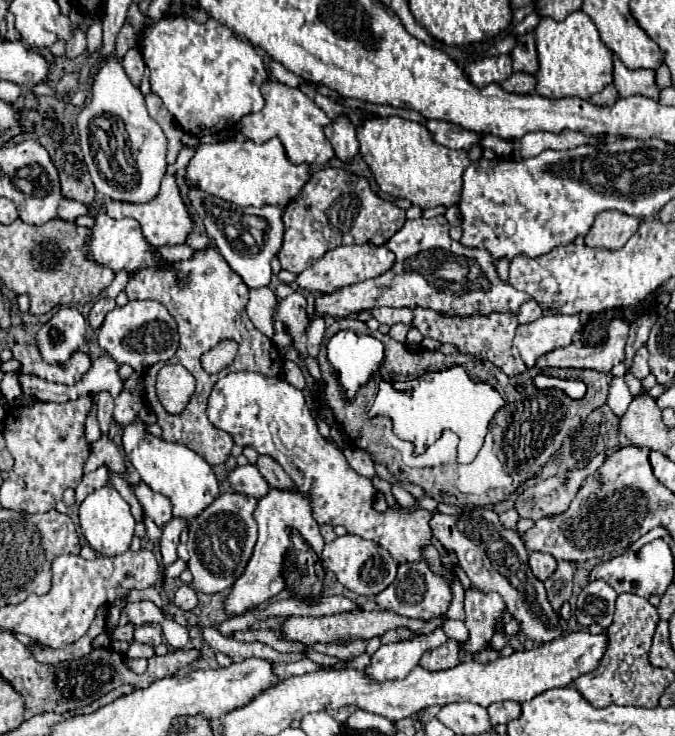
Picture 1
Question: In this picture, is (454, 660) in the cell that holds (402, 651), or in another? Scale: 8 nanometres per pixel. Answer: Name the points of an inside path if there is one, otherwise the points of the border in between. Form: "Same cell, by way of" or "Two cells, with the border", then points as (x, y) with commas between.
Two cells, with the border (419, 665), (420, 660), (422, 659), (422, 656), (424, 655), (424, 652), (426, 652), (427, 649), (437, 648), (438, 646), (445, 644), (449, 639)

